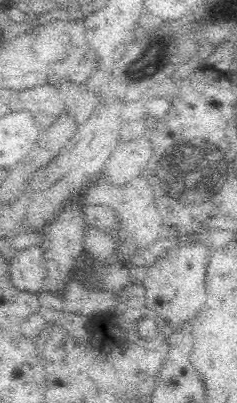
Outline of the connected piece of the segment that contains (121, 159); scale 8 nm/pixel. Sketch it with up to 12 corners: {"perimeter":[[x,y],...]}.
{"perimeter":[[145,138],[115,146],[103,174],[121,186],[139,176],[151,156]]}

